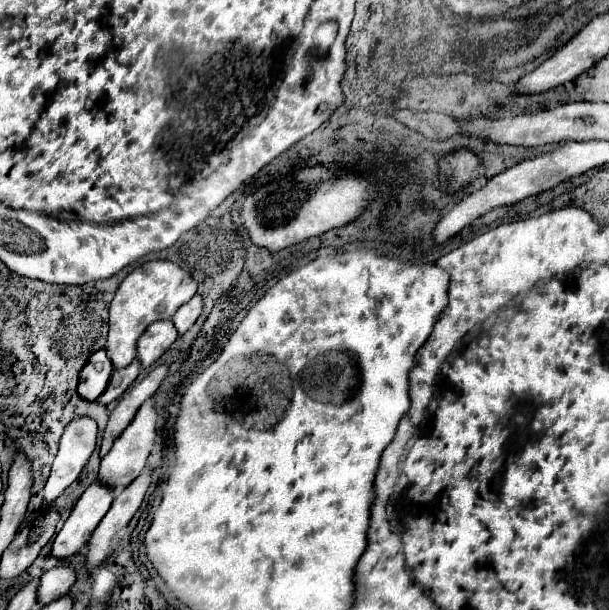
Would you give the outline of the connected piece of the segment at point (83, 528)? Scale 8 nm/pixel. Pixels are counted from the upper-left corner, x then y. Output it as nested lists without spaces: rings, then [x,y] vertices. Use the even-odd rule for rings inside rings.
[[[100,480],[92,482],[86,488],[86,492],[74,504],[74,510],[68,516],[68,520],[64,522],[62,530],[54,538],[52,554],[56,558],[66,560],[66,558],[70,558],[70,556],[80,552],[84,542],[88,542],[88,538],[96,530],[98,522],[108,512],[110,504],[114,500],[114,494],[116,494],[116,490],[106,486]]]

